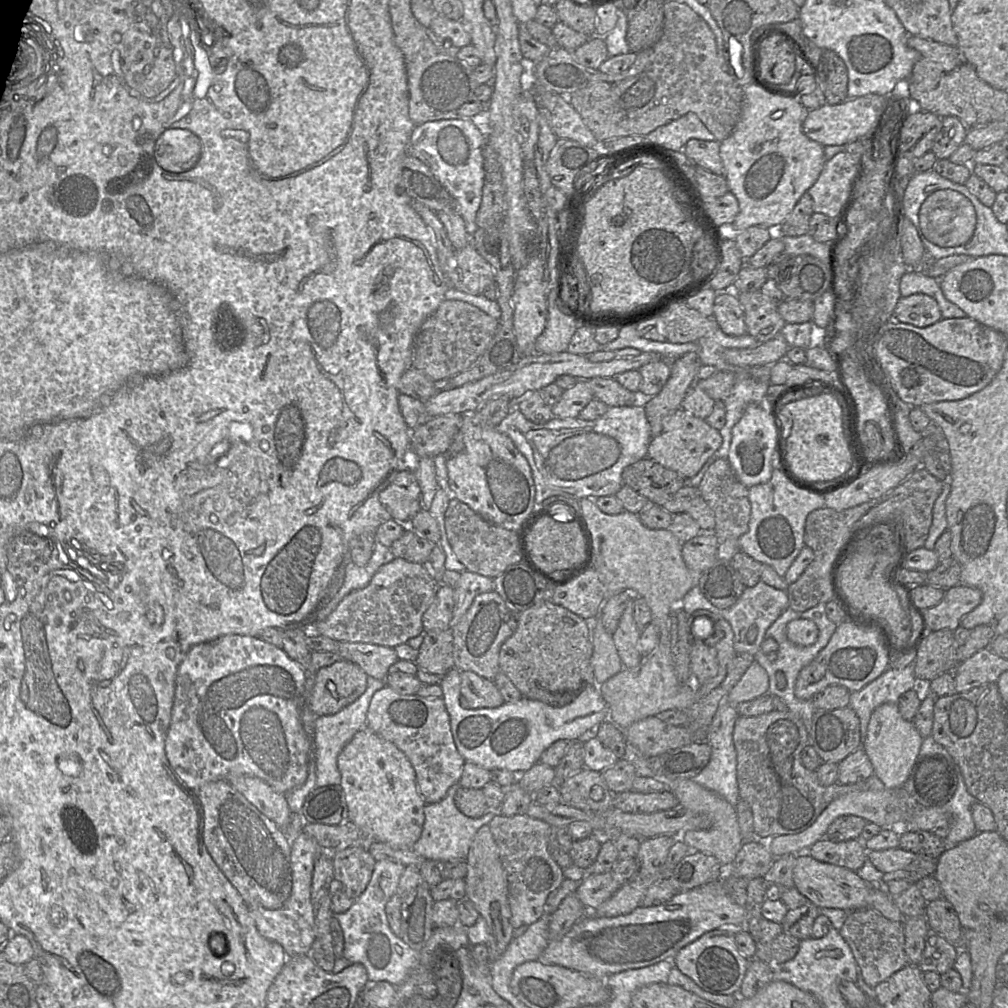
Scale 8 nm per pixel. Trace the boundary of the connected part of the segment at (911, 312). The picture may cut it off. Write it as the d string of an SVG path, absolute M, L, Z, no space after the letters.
M927 294L900 297L893 312L893 319L924 328L942 319L941 310L934 298Z

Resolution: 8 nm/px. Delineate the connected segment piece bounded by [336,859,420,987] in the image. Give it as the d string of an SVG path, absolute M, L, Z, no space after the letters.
M391 860L376 861L366 889L346 912L336 915L344 935L343 956L366 968L370 984L387 981L397 987L408 978L420 960L420 951L412 949L393 933L385 911L387 902L397 893L404 869L405 865Z

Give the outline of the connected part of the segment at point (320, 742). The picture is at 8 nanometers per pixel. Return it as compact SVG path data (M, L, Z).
M367 677L365 692L352 704L346 706L333 715L317 717L313 724L314 741L316 743L316 785L317 787L340 785L341 774L337 765L337 758L342 749L351 741L354 735L367 727L367 712L375 692L386 686L384 680Z

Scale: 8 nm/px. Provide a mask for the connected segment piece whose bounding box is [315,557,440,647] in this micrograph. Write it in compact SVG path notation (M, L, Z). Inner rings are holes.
M395 557L376 571L366 587L347 594L326 619L316 623L315 631L339 642L396 647L422 634L423 614L433 602L439 584L423 564Z

